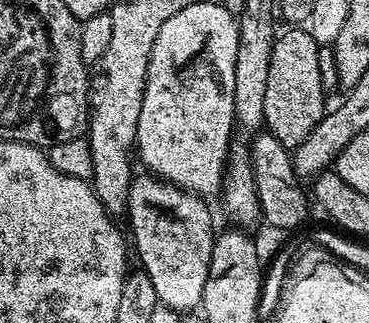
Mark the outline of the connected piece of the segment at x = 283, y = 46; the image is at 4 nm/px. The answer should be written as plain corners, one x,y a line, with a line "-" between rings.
287,28
280,33
273,44
273,56
269,56
269,81
265,88
265,108
263,109
263,126
266,133
277,136
284,148
300,146
317,128
325,113
323,106
323,66
319,63
319,46
307,28

